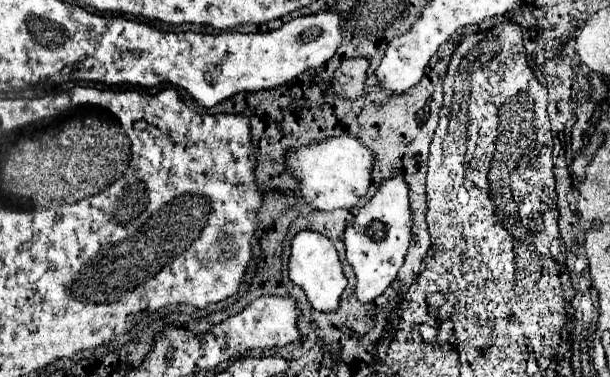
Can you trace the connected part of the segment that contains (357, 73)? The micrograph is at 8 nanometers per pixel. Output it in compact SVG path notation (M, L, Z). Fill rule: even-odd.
M348 58L348 60L344 60L344 62L340 64L340 68L336 70L332 84L334 84L334 90L336 90L340 96L348 98L348 100L356 100L358 96L362 96L364 84L366 84L362 62L360 62L358 58Z

